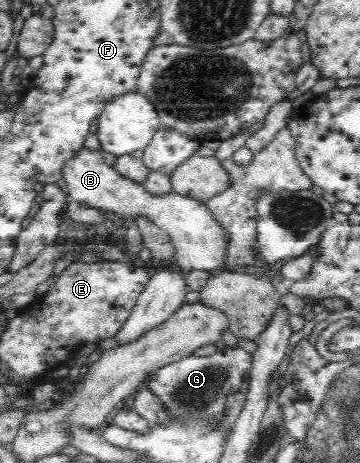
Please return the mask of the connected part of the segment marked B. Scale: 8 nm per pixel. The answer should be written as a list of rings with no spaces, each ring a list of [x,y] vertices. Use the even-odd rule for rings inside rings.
[[[87,149],[66,164],[62,177],[66,181],[70,199],[77,203],[88,203],[98,210],[114,213],[126,225],[132,225],[134,220],[146,218],[158,227],[166,229],[176,244],[174,265],[181,277],[187,277],[194,269],[210,272],[221,267],[225,237],[222,228],[212,219],[202,200],[172,190],[150,192],[141,181],[128,177],[114,166],[108,165],[100,152]]]

